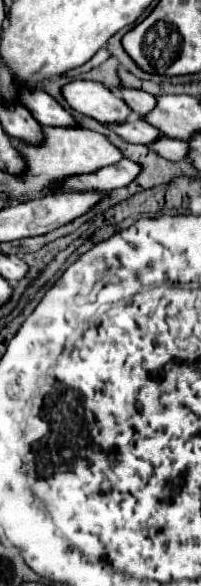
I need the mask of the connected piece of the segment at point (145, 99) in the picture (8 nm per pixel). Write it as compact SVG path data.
M118 86L116 88L120 92L120 98L130 106L132 112L136 114L146 114L148 110L152 110L152 106L156 106L154 96L136 88L128 88L128 86Z

